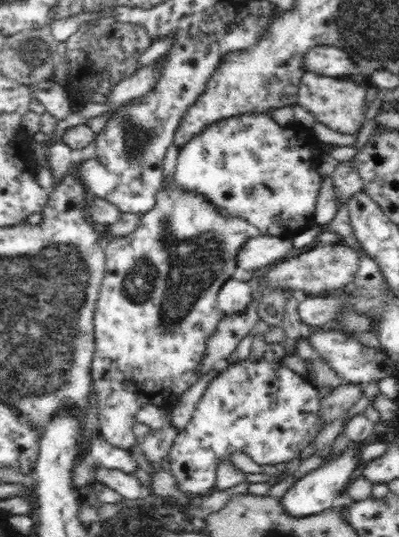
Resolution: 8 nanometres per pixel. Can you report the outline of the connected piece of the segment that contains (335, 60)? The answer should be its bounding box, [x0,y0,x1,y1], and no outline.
[302,45,357,78]

